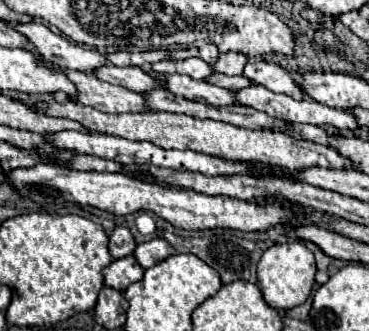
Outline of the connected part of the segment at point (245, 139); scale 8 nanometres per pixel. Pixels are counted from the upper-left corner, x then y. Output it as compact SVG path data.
M49 101L49 103L37 103L33 105L35 111L41 111L43 115L51 117L63 117L73 119L87 127L89 131L105 133L105 135L117 135L131 141L151 141L163 149L191 149L199 151L211 157L221 157L229 161L251 161L251 163L267 163L287 169L301 169L301 167L333 167L333 169L353 169L347 159L341 155L335 155L329 147L319 147L319 143L299 143L297 139L291 139L287 133L281 131L265 131L265 129L245 129L235 127L221 121L211 119L197 119L189 115L177 115L177 113L155 113L155 111L143 111L143 113L103 113L93 107L83 107L75 101Z

